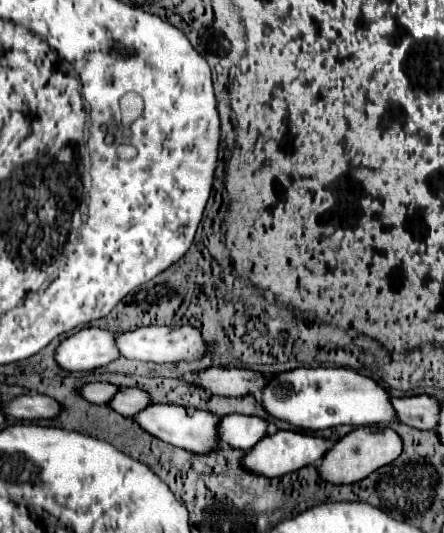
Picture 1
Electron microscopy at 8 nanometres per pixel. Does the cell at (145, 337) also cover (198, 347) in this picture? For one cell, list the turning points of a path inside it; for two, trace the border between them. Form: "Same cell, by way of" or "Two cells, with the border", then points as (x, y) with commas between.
Same cell, by way of (162, 344), (179, 347)

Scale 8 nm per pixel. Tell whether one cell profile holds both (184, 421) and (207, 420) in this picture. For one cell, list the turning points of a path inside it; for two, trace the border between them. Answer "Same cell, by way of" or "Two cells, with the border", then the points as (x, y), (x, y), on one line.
Same cell, by way of (195, 424)

